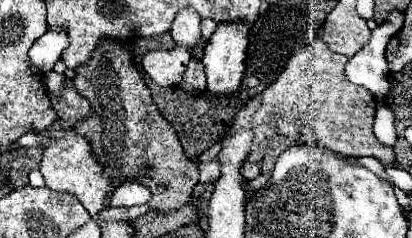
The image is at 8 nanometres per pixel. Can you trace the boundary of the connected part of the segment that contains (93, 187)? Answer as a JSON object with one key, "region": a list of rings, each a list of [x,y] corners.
{"region":[[[51,126],[43,130],[43,136],[51,138],[51,144],[45,146],[39,172],[45,178],[45,186],[55,192],[67,192],[73,194],[89,212],[91,218],[101,220],[101,212],[109,208],[109,200],[113,196],[113,180],[105,176],[103,166],[95,160],[89,142],[79,136],[73,128],[63,126]]]}

